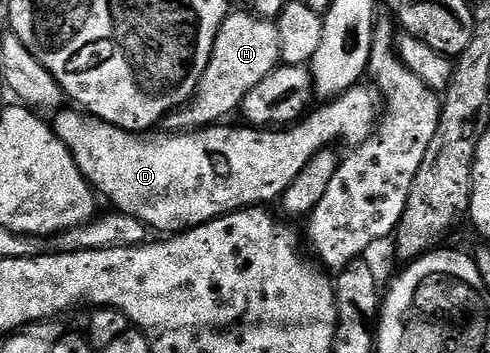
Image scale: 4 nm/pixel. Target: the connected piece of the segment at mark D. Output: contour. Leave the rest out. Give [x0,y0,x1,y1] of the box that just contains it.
[51,84,379,236]

